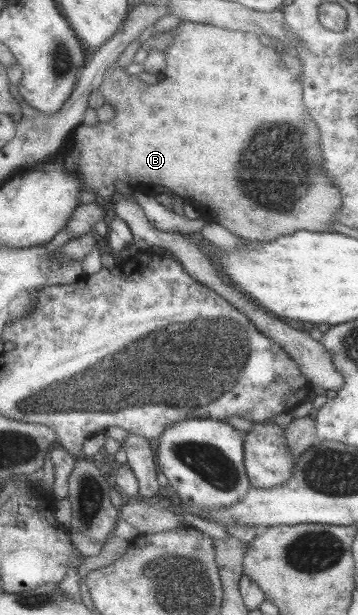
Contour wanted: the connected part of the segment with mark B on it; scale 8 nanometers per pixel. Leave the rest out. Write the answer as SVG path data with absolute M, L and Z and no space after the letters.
M181 21L174 28L162 30L169 31L170 43L161 51L164 56L165 68L161 71L168 81L158 83L158 91L154 91L154 85L148 85L140 81L135 74L127 74L123 67L113 63L102 75L102 83L98 89L104 101L115 107L114 117L110 121L98 122L96 126L78 125L74 129L71 143L76 143L80 148L80 158L77 174L80 177L84 189L94 191L100 197L112 197L114 181L118 179L126 182L133 190L146 195L174 194L178 195L190 205L197 207L203 220L219 223L224 229L244 240L270 241L281 235L290 235L293 231L306 229L306 231L326 231L331 223L336 222L334 214L341 206L341 195L337 187L326 179L322 171L322 153L318 147L318 127L310 121L310 115L306 115L306 107L302 103L302 85L300 79L296 79L286 65L280 63L280 53L272 51L279 49L273 43L269 43L255 33L243 31L228 31L227 28L219 28L203 23Z

